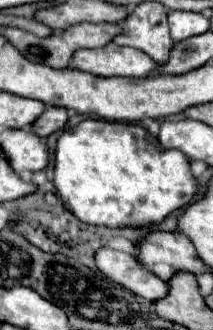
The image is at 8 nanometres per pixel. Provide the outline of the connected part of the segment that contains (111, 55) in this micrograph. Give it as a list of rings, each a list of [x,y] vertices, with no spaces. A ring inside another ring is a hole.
[[[110,42],[96,50],[76,50],[72,56],[72,68],[96,76],[148,76],[156,68],[156,62],[136,48]]]

